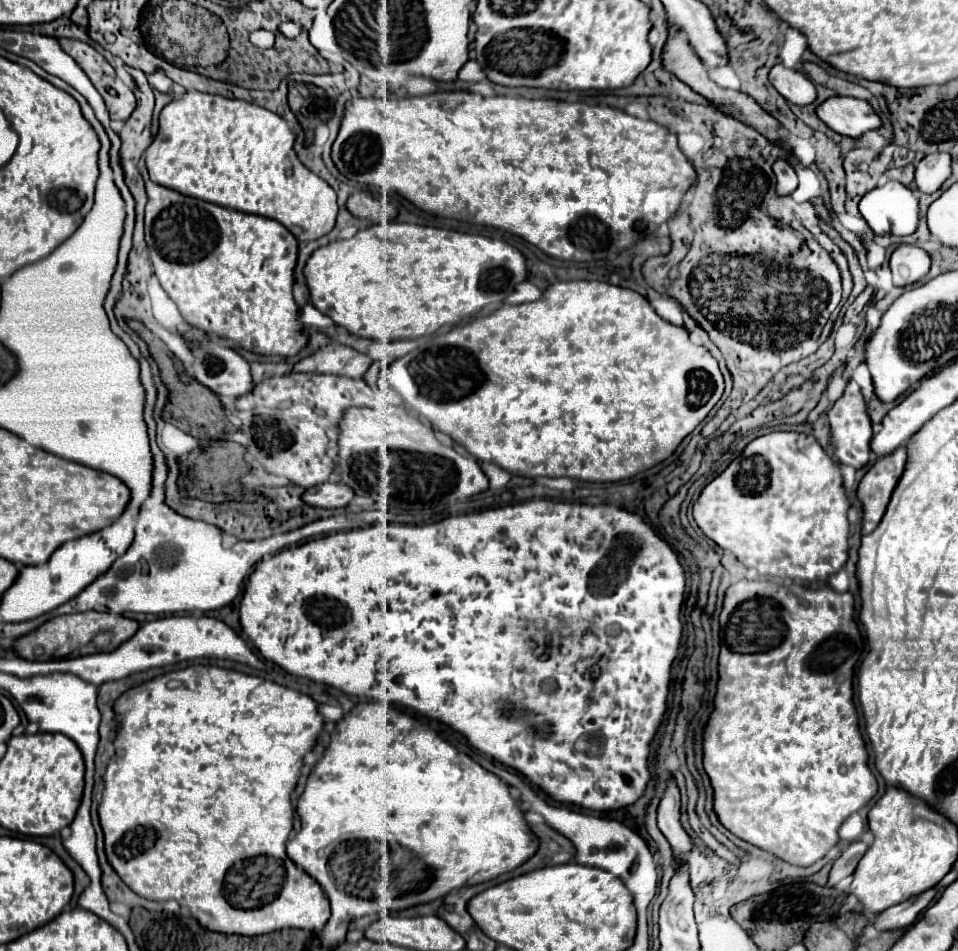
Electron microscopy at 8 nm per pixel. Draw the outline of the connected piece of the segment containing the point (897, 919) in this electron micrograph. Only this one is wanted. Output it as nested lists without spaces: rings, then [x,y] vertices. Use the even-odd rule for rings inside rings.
[[[936,887],[924,891],[924,893],[916,895],[916,897],[910,897],[910,899],[906,899],[906,901],[898,903],[898,905],[892,905],[890,909],[886,909],[882,915],[876,917],[874,927],[876,927],[878,931],[910,927],[910,925],[916,921],[918,913],[924,911],[934,897],[936,897]]]

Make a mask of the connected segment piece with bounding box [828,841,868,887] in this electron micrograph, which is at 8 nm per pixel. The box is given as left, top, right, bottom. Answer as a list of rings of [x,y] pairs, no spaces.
[[[856,841],[856,843],[848,845],[848,847],[844,849],[844,853],[840,855],[840,859],[836,859],[836,861],[834,861],[832,871],[830,871],[830,877],[828,877],[828,885],[830,885],[830,887],[834,887],[840,879],[844,879],[844,877],[852,875],[852,873],[856,871],[858,861],[864,857],[866,849],[868,849],[868,845],[866,845],[866,843],[862,843],[862,841]]]

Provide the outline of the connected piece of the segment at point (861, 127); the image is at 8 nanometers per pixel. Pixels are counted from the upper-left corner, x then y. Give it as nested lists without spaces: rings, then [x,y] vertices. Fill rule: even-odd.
[[[830,97],[816,113],[832,131],[852,139],[860,139],[864,133],[882,127],[882,119],[870,103],[854,97]]]

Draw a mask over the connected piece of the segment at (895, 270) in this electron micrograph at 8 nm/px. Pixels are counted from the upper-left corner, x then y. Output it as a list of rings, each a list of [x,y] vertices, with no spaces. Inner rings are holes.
[[[900,245],[890,257],[892,281],[896,287],[912,285],[920,281],[930,269],[930,257],[916,245]]]

